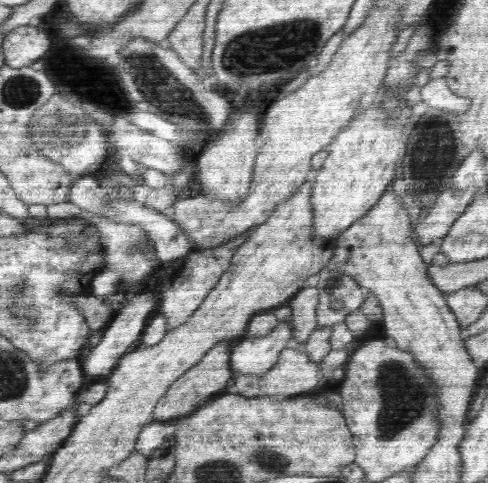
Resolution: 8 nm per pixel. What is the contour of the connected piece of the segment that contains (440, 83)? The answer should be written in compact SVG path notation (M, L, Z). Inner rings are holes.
M445 77L433 78L422 86L419 96L425 100L429 110L439 109L448 113L462 113L468 109L470 98L451 92Z

